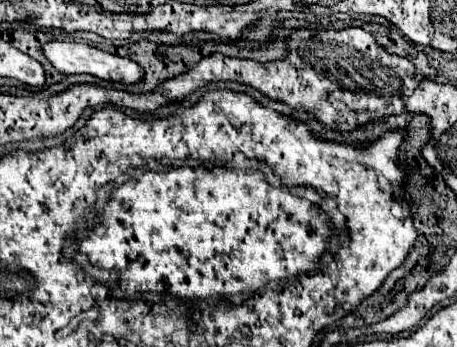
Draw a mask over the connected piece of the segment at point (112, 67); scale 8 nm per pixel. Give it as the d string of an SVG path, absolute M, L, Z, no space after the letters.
M50 42L44 46L44 54L62 74L92 74L100 80L120 84L144 80L144 70L134 60L102 52L88 44Z

